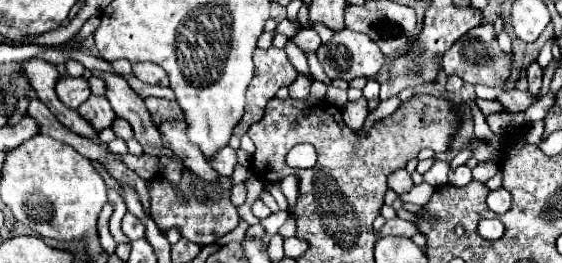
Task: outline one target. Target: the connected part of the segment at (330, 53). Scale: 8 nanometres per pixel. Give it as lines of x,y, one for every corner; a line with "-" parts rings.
339,31
329,43
323,43
317,51
317,59
323,65
329,79
353,81
357,77
373,77
385,63
385,55
363,33

